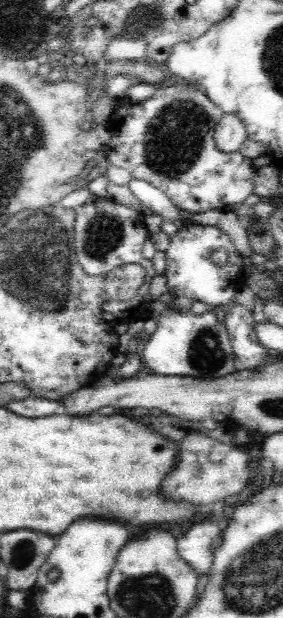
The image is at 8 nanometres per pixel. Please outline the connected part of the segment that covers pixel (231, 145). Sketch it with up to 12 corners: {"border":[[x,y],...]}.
{"border":[[225,112],[215,127],[221,151],[236,154],[248,139],[237,115]]}

